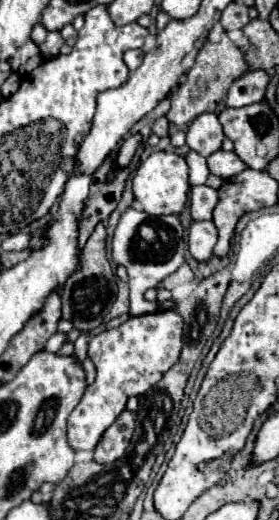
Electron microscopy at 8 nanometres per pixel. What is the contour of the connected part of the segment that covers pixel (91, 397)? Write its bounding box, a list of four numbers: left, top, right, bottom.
[68,309,182,451]

